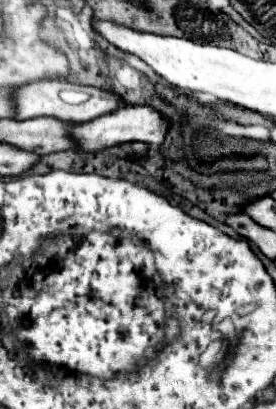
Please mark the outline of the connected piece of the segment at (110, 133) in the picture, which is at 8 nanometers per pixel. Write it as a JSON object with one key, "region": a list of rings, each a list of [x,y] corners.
{"region":[[[123,106],[119,108],[119,112],[111,112],[109,116],[99,116],[89,124],[75,124],[71,134],[75,140],[79,140],[81,148],[87,152],[107,150],[123,142],[145,142],[151,146],[161,146],[169,132],[169,124],[171,124],[169,118],[159,110],[155,110],[153,106]]]}

